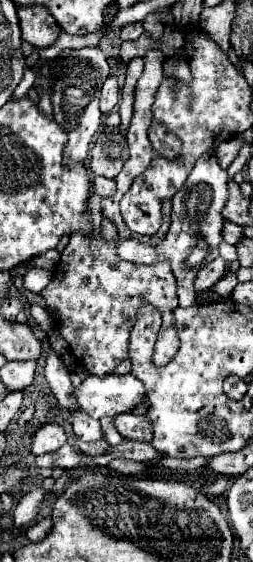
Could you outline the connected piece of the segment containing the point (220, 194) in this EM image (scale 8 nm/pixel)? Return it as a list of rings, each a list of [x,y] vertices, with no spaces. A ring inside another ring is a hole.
[[[203,152],[199,160],[195,162],[189,178],[185,180],[185,186],[175,194],[173,198],[173,212],[171,212],[171,228],[161,246],[149,246],[141,244],[137,240],[123,240],[117,246],[117,256],[121,260],[129,262],[153,262],[155,256],[169,258],[171,270],[177,280],[177,294],[179,294],[179,306],[187,308],[195,302],[195,290],[193,290],[193,278],[197,276],[197,270],[205,262],[211,262],[219,256],[219,244],[221,244],[221,228],[225,224],[225,218],[221,214],[229,192],[227,192],[229,176],[227,172],[217,164],[217,158],[213,152]]]

